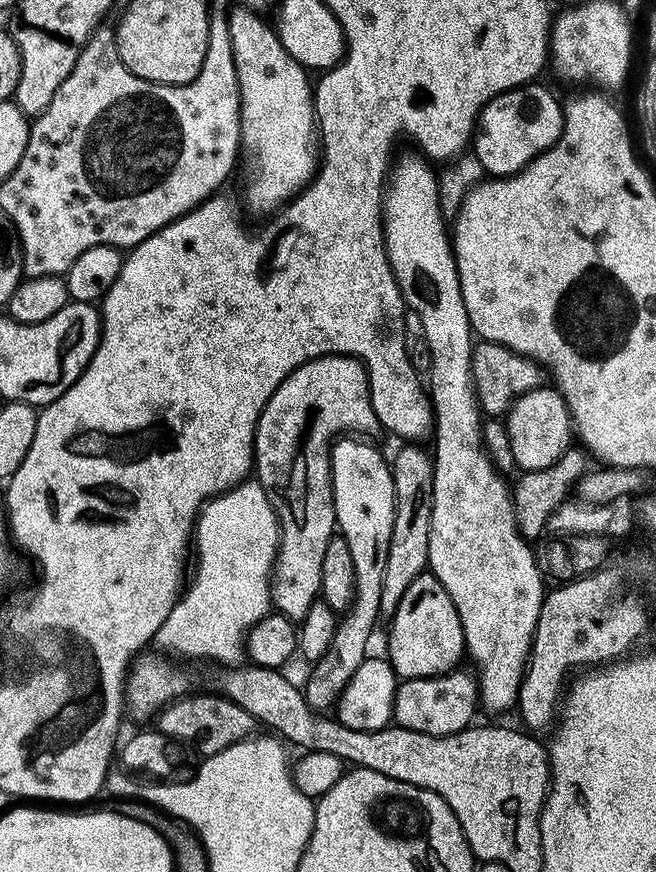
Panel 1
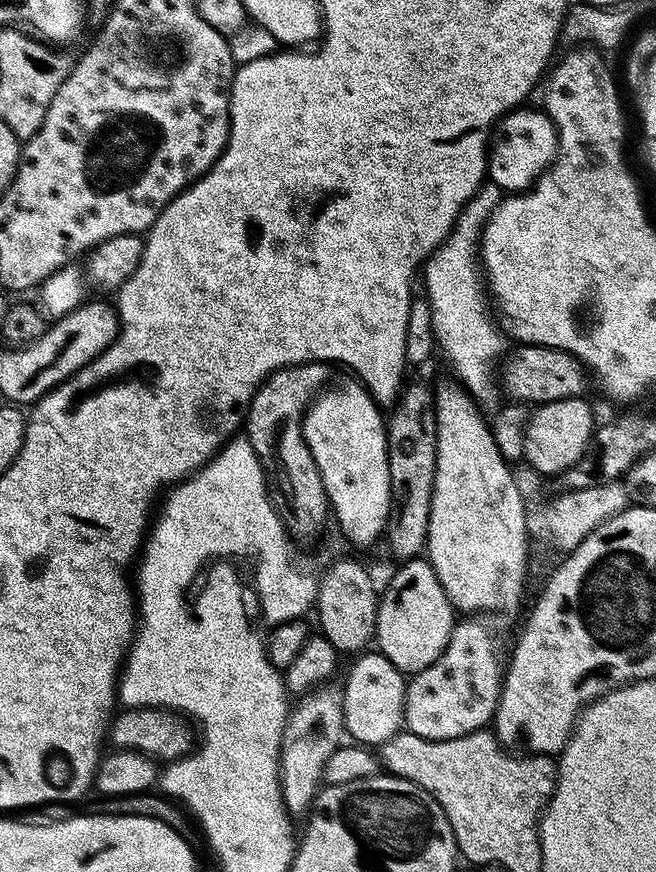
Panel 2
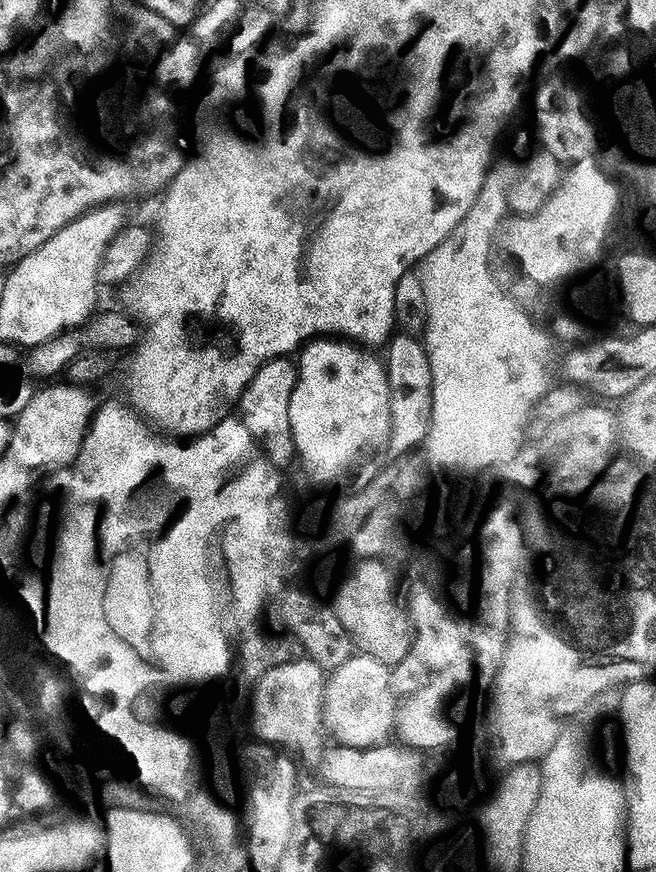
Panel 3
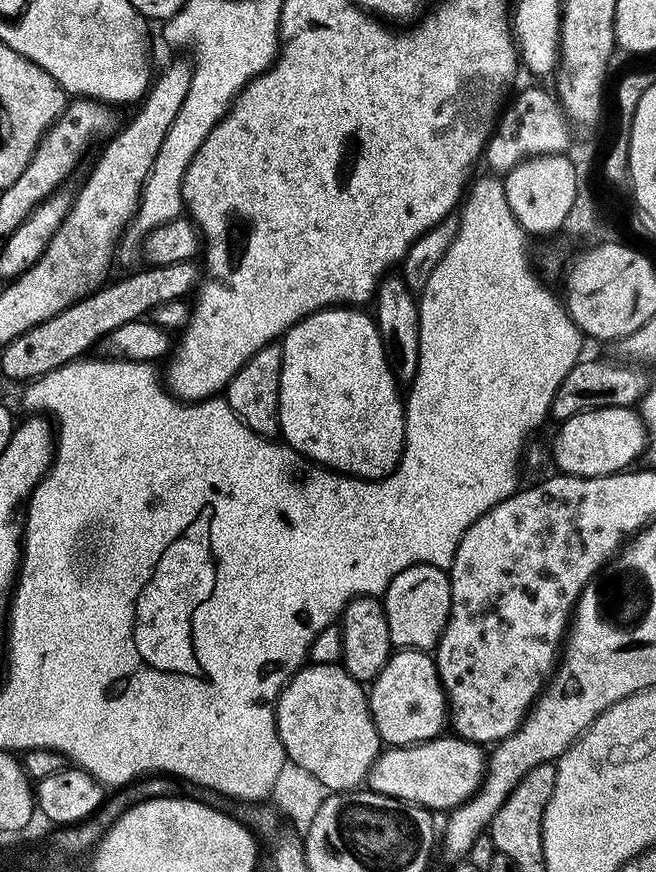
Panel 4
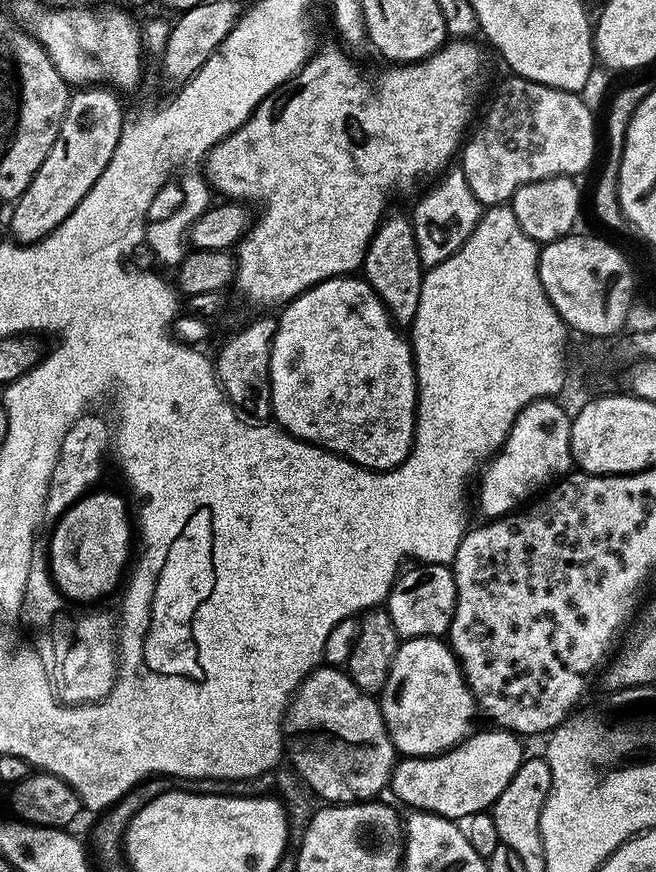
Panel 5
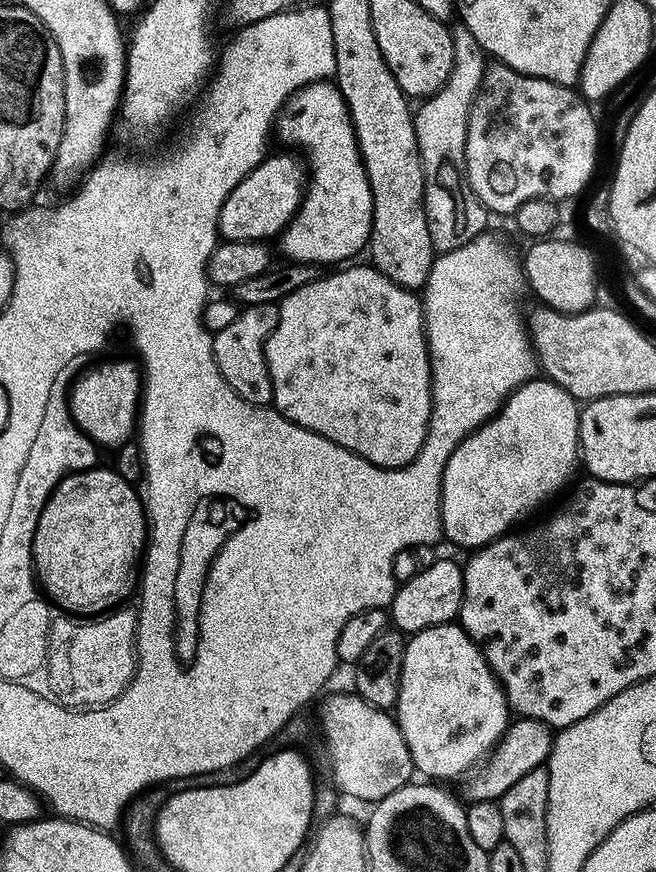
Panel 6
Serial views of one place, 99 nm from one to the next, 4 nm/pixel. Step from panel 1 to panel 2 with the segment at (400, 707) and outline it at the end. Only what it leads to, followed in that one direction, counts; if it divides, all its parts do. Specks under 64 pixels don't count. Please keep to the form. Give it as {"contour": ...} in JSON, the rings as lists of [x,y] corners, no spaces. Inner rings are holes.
{"contour":[[[464,618],[453,623],[450,642],[446,650],[426,670],[415,673],[407,681],[404,689],[404,723],[409,732],[431,740],[449,740],[462,738],[471,732],[487,729],[493,723],[496,704],[500,700],[502,683],[502,660],[500,664],[500,648],[492,637],[492,632],[480,618]]]}

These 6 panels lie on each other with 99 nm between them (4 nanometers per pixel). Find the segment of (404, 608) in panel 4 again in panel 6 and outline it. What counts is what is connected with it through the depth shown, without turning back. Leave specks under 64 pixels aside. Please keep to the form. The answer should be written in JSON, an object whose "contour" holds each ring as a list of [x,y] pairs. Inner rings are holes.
{"contour":[[[436,560],[397,587],[390,605],[390,620],[399,631],[415,634],[439,624],[451,624],[459,617],[464,601],[464,570],[452,560]]]}

